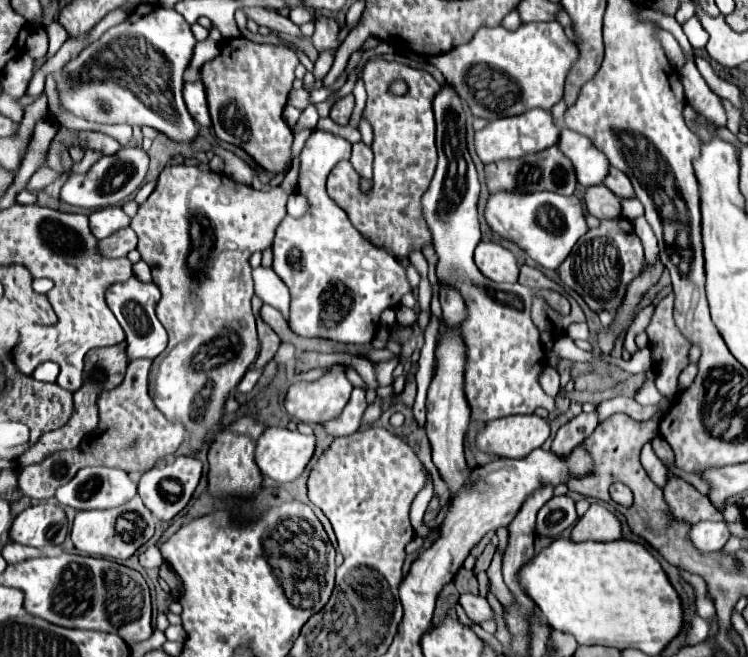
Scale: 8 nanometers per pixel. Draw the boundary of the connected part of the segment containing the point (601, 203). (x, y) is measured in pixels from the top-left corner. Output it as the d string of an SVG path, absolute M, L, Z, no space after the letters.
M605 185L589 187L585 193L585 205L589 213L599 219L615 219L621 215L621 199Z

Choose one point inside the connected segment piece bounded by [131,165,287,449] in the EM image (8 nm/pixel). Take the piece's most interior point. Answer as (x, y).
(198, 229)

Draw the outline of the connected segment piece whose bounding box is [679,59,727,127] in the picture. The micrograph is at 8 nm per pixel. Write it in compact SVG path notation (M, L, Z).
M687 59L683 69L679 71L681 75L681 83L685 87L685 95L687 95L687 103L689 105L695 105L697 109L701 109L707 117L713 119L719 119L719 125L725 127L727 123L727 115L725 115L725 109L723 109L723 103L721 103L721 97L715 95L709 85L705 83L705 79L701 77L701 73L697 71L693 59Z

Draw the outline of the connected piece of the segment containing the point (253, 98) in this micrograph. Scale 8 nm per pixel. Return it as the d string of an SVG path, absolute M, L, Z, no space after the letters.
M237 37L223 39L219 57L201 67L217 139L241 147L271 175L285 175L291 165L293 131L283 119L283 107L293 87L297 65L297 53L287 47L253 43Z

